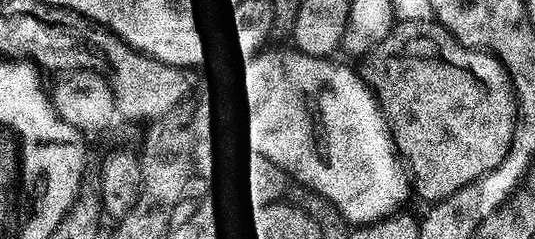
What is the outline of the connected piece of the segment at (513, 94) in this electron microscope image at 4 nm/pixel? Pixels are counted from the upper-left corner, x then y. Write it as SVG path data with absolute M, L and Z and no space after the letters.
M408 19L400 24L393 28L392 34L383 43L376 46L374 53L375 56L380 56L380 61L384 64L384 73L388 76L389 83L392 84L392 93L400 100L400 105L404 108L405 115L408 116L408 137L412 140L408 149L412 152L412 161L416 164L417 175L420 176L420 189L424 192L424 197L428 203L435 203L454 195L454 191L474 183L479 177L485 177L487 173L494 171L508 158L513 150L514 138L518 132L518 93L514 88L512 74L500 62L499 57L493 57L483 48L464 45L461 41L456 40L452 32L445 29L439 21L435 19Z

